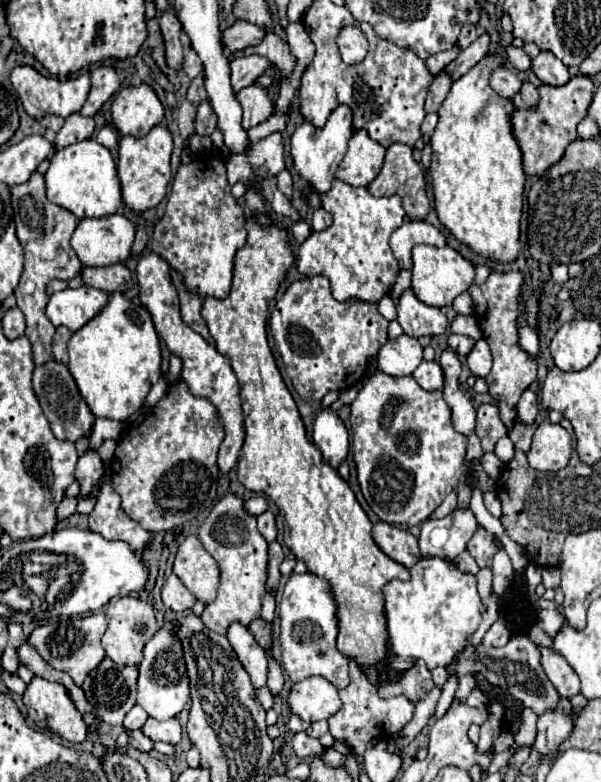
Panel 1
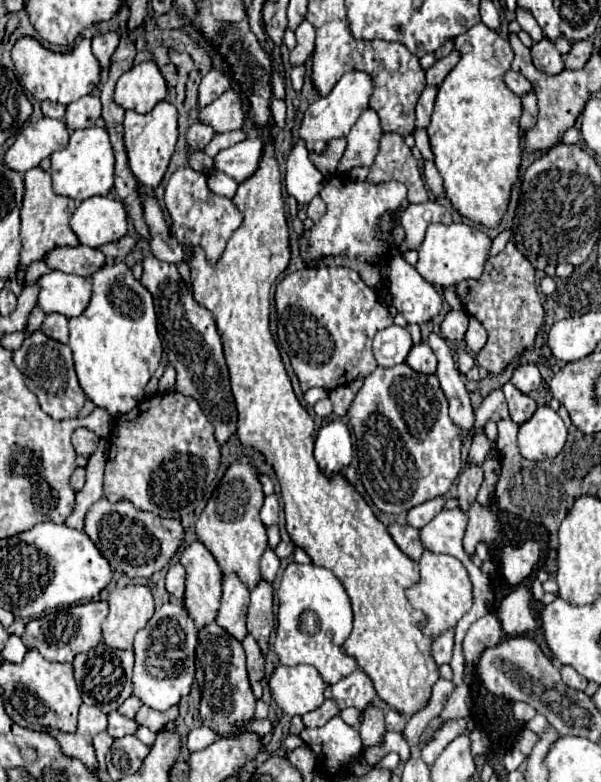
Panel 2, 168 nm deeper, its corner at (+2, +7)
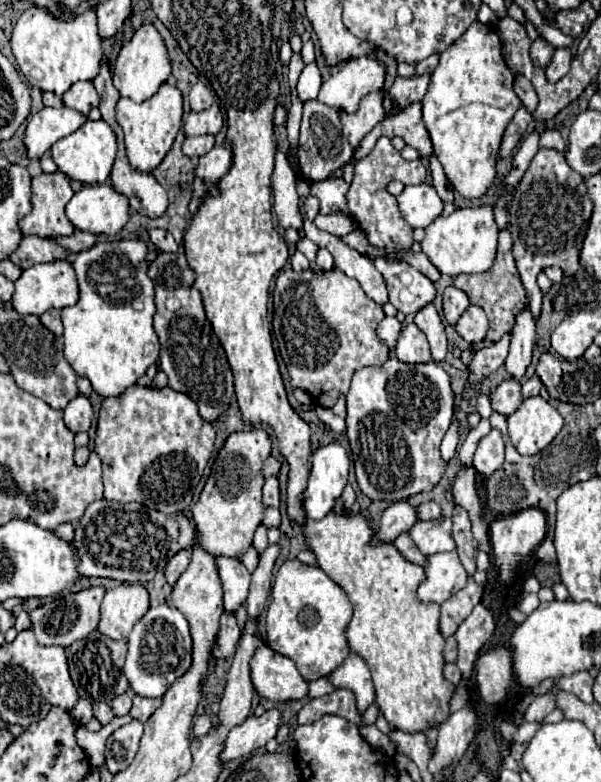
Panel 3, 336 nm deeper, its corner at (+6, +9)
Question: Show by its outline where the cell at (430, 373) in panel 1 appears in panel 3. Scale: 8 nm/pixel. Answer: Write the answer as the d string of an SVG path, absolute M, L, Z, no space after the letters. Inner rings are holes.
M406 324L402 328L402 334L398 338L394 356L400 362L408 362L408 364L426 364L426 362L432 362L428 340L426 340L424 332L416 324Z

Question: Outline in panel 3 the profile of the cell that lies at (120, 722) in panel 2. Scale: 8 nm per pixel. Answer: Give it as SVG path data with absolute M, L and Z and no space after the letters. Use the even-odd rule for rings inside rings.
M100 702L98 708L94 706L94 716L100 720L102 726L106 726L106 724L114 718L114 712L112 712L112 708L110 708L106 702Z

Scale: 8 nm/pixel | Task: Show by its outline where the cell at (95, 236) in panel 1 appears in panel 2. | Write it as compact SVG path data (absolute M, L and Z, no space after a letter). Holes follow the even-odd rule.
M92 196L80 202L72 214L70 228L80 244L98 248L104 242L116 242L126 234L128 214L122 200L112 196Z

